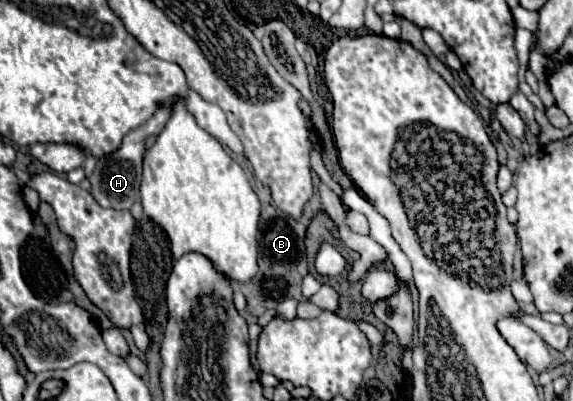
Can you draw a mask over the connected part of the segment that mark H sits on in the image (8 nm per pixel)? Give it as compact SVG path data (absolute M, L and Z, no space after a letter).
M164 106L160 110L156 110L156 114L144 122L142 126L138 126L136 130L128 132L122 140L122 144L118 146L118 150L100 156L96 160L96 168L94 172L88 176L90 182L90 194L92 198L104 206L104 208L114 208L114 210L130 210L130 206L134 202L140 200L140 180L142 180L142 156L146 150L146 140L152 134L160 134L160 130L164 128L166 120L170 118L170 108Z

